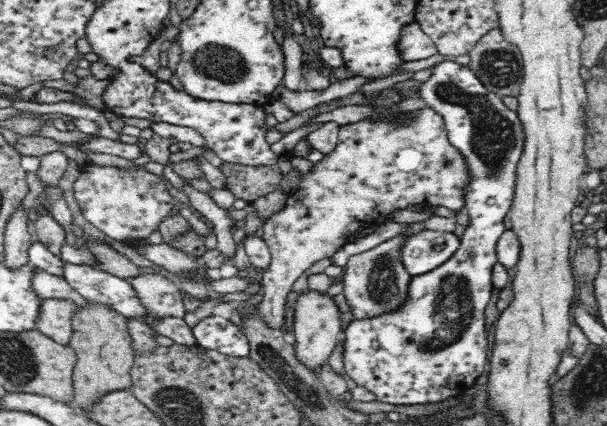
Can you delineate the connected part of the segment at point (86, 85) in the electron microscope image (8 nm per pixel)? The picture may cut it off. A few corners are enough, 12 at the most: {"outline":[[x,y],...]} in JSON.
{"outline":[[93,74],[78,78],[46,80],[44,86],[82,97],[88,106],[104,108],[100,94],[108,79]]}

